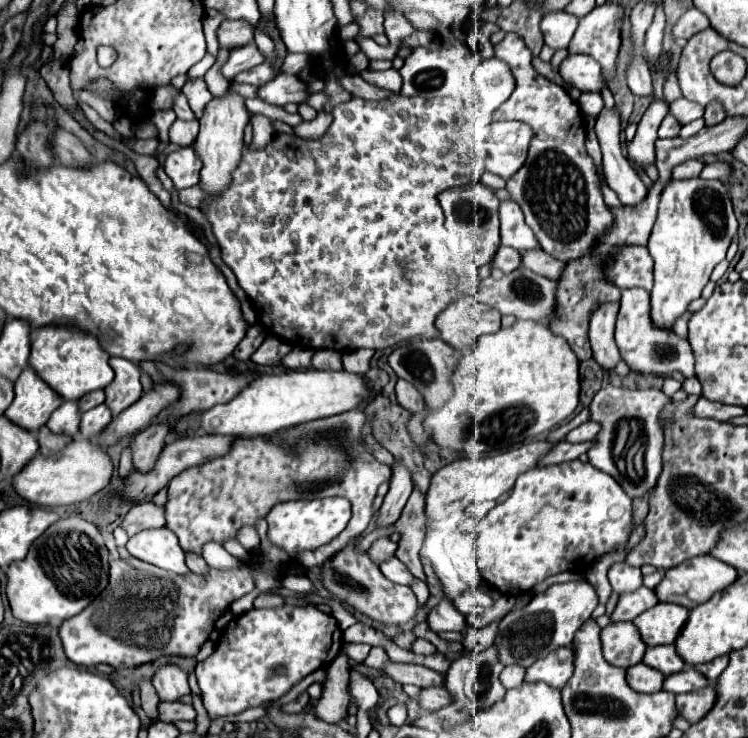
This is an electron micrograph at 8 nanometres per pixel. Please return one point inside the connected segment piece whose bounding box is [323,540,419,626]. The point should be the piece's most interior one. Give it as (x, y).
(353, 578)

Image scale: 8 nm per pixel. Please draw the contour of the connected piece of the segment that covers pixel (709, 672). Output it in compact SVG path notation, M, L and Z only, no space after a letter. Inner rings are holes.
M719 656L719 658L715 658L715 660L707 662L707 664L697 664L695 668L713 684L717 680L717 676L721 676L721 672L727 668L727 662L729 662L727 656Z

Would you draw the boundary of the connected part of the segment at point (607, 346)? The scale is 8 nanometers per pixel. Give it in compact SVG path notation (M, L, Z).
M615 302L601 304L601 308L597 308L591 314L591 322L589 322L589 340L593 348L593 358L607 372L613 372L617 362L621 362L621 354L613 338L617 312L619 312L619 304Z

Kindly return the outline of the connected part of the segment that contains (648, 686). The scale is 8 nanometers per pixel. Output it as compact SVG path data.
M639 662L637 666L631 666L627 668L627 682L631 688L635 688L637 692L643 692L643 694L653 694L653 692L659 692L661 686L663 686L663 680L665 676L655 670L655 668L649 668L647 664Z

